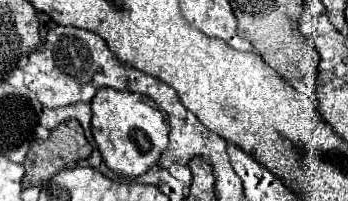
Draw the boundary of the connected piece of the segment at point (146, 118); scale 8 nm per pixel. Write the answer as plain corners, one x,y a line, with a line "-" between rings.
99,88
91,100
91,134
105,164
121,176
141,176
167,148
167,120
151,98
134,92

